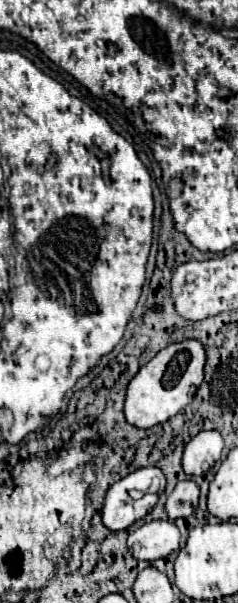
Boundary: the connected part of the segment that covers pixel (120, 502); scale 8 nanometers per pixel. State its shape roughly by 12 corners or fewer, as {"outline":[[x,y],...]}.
{"outline":[[158,469],[130,473],[108,489],[102,521],[128,529],[152,511],[158,493],[132,499],[128,489],[148,487]]}

